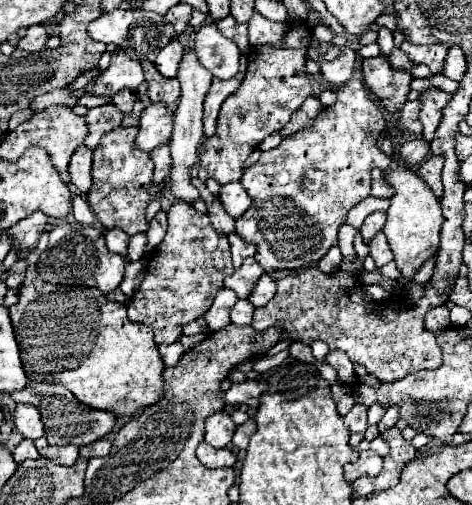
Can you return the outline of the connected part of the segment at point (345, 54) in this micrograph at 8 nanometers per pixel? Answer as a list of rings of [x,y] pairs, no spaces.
[[[312,40],[307,51],[307,58],[320,65],[322,75],[336,87],[352,79],[354,71],[354,49],[350,47],[330,47],[324,55],[318,51],[319,42]]]

